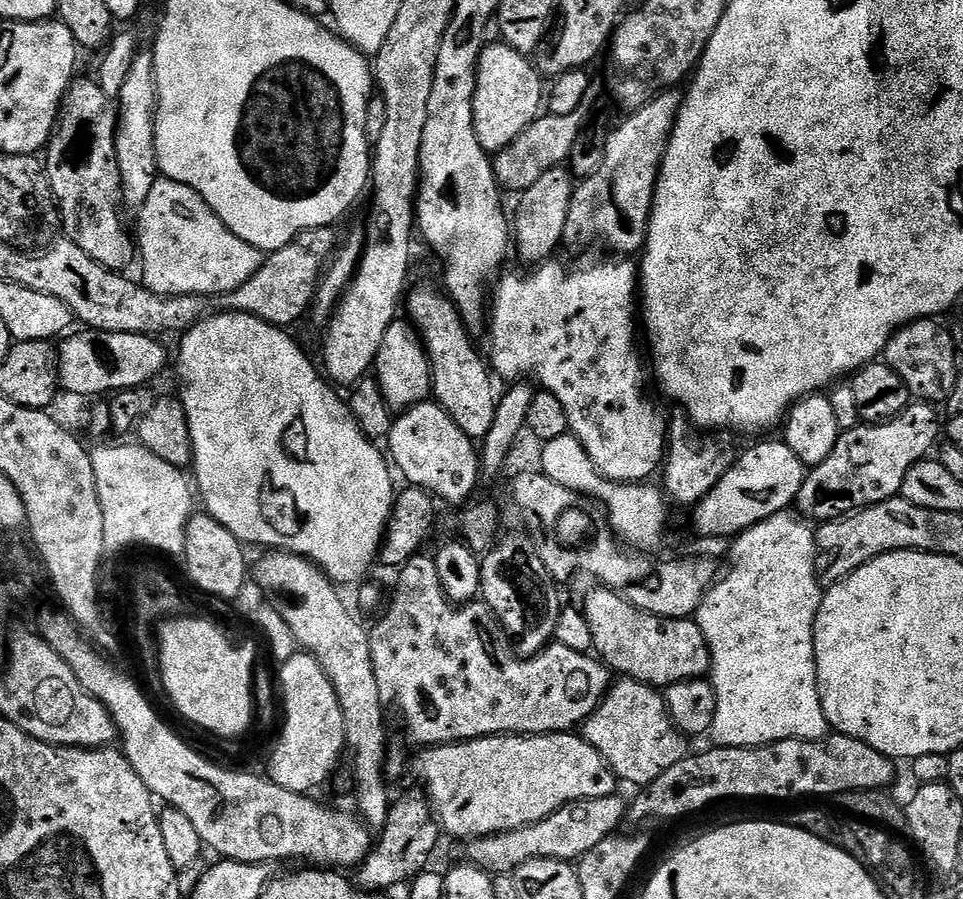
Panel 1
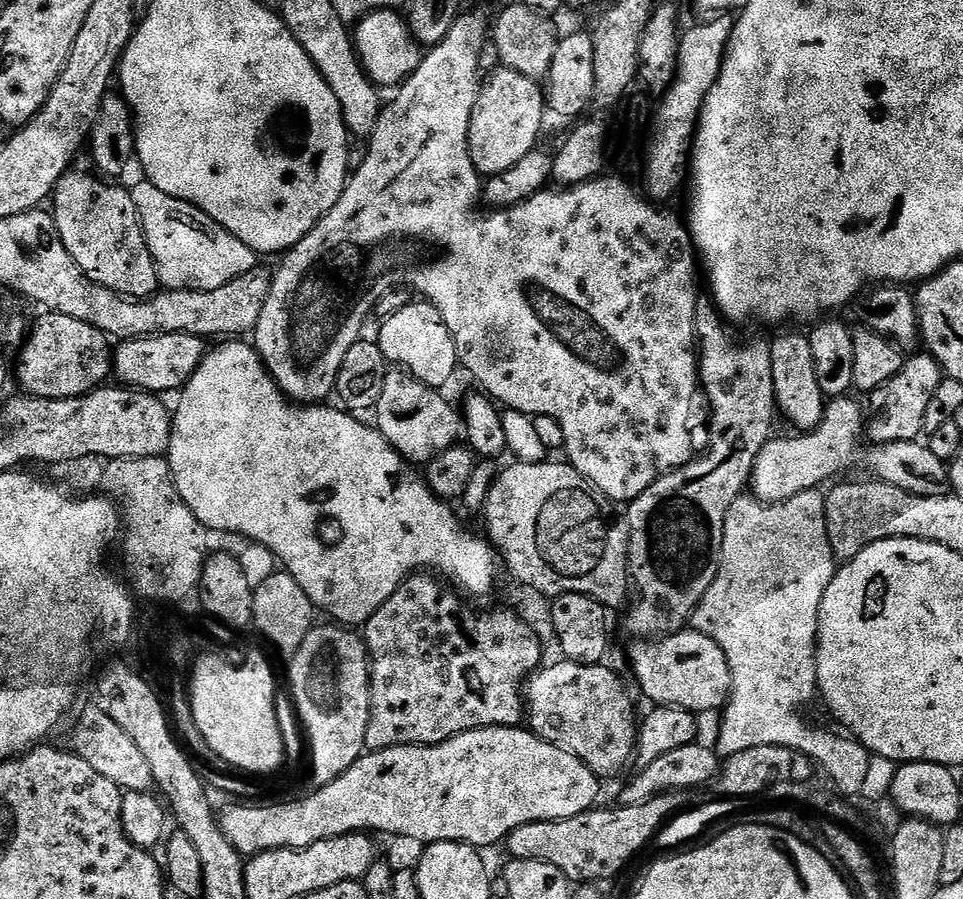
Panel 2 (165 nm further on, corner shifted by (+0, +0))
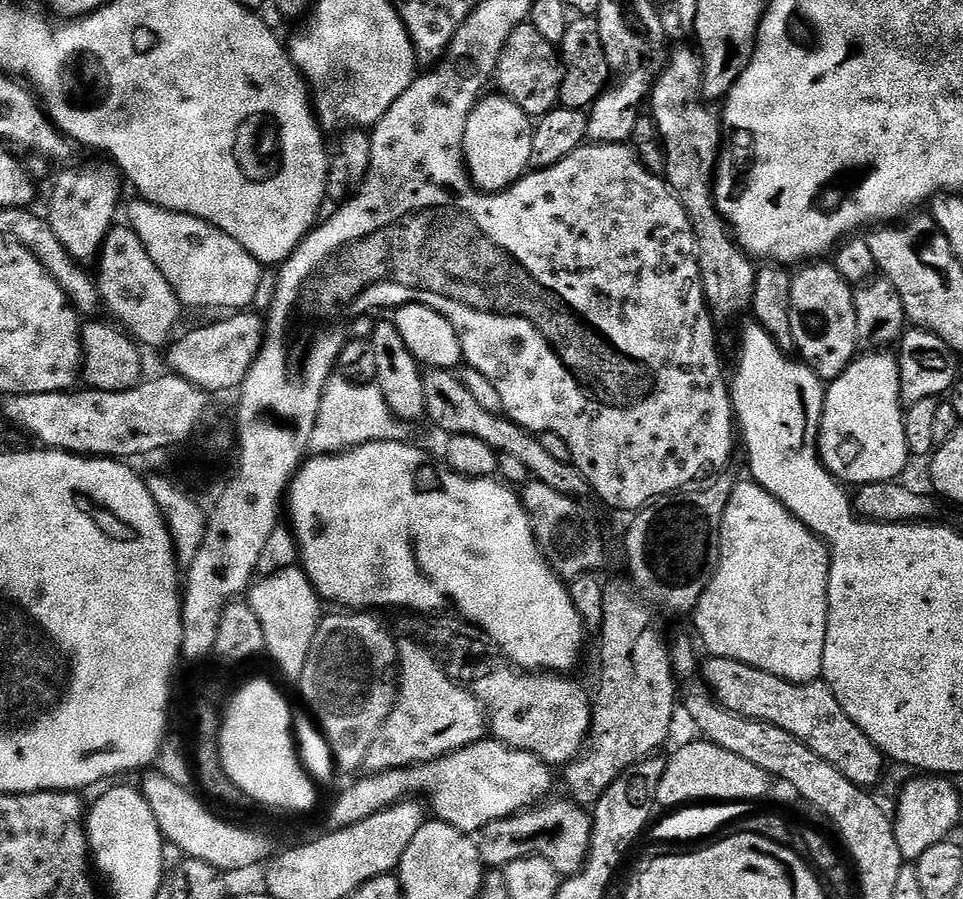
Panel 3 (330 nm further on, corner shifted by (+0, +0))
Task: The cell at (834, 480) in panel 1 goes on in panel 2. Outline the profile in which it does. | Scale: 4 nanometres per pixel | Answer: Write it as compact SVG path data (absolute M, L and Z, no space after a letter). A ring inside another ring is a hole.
M927 354L909 355L900 372L877 392L871 393L872 412L876 417L867 421L867 439L872 439L873 445L919 441L924 430L926 406L930 406L930 398L934 398L934 390L938 390L941 379L942 369L935 358Z

